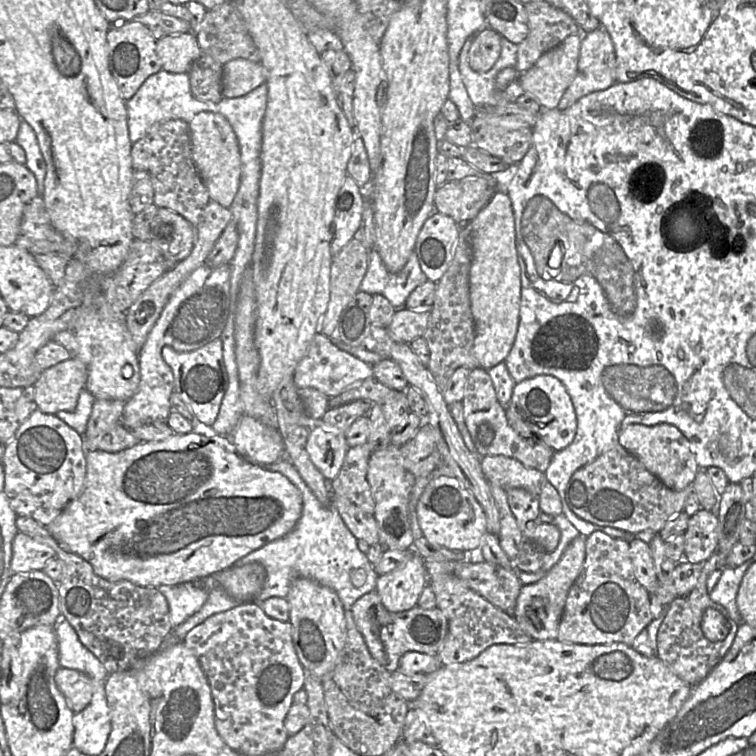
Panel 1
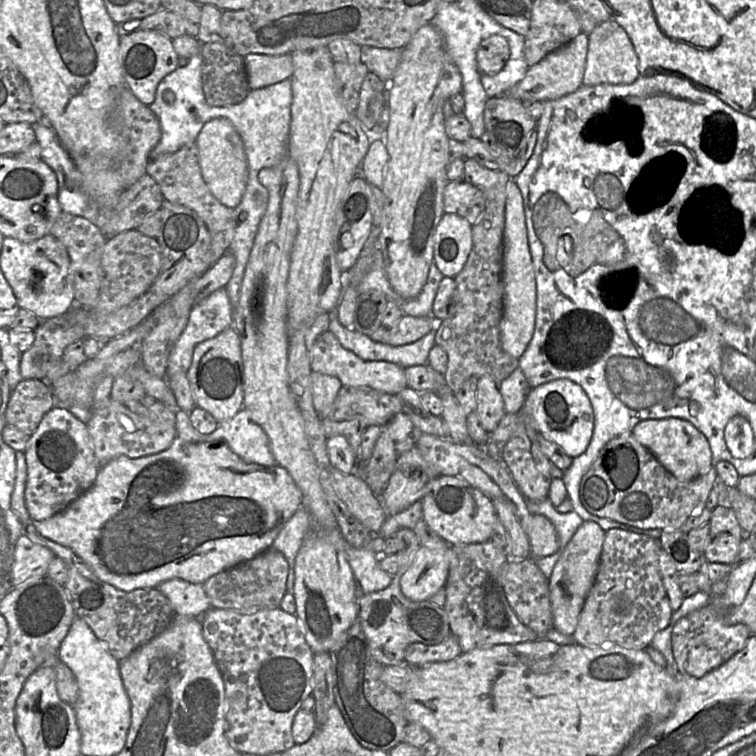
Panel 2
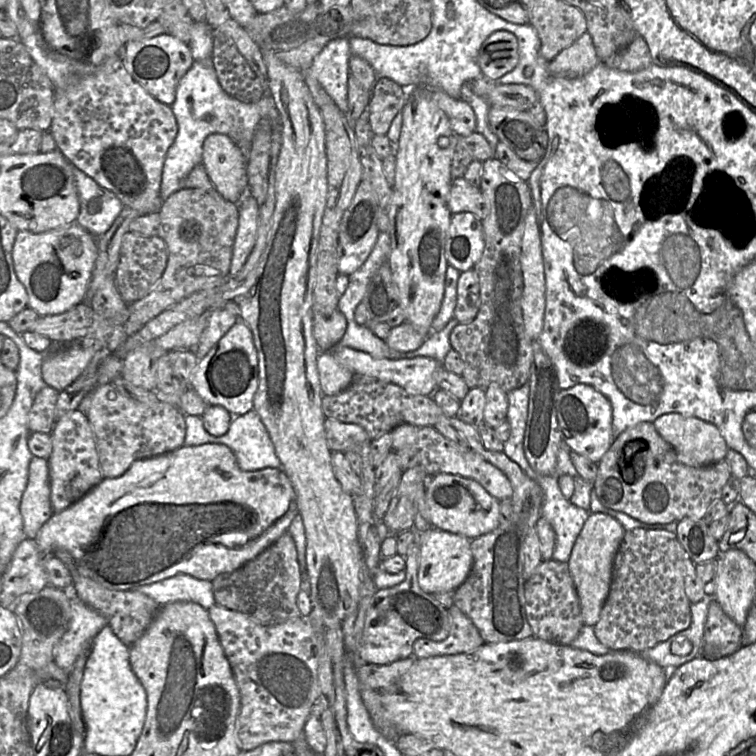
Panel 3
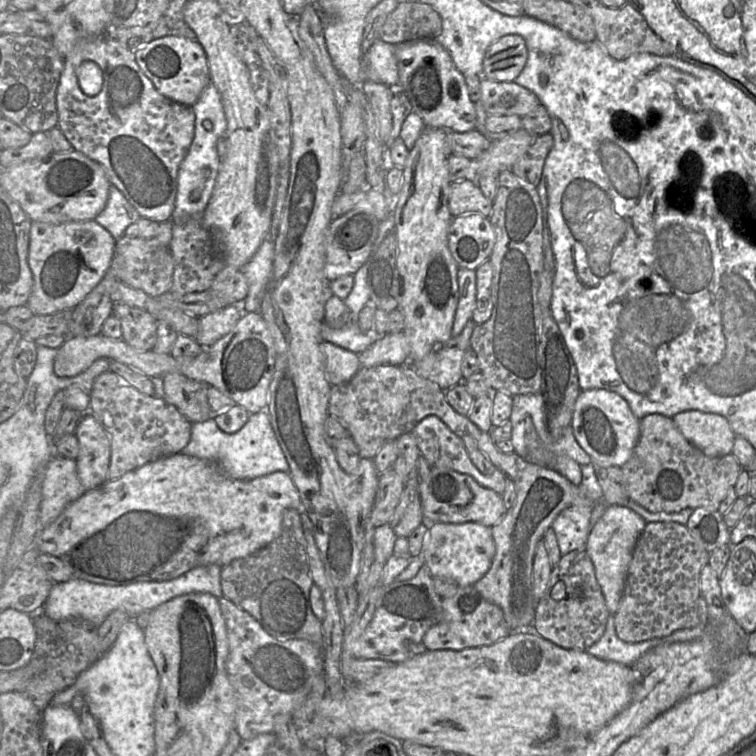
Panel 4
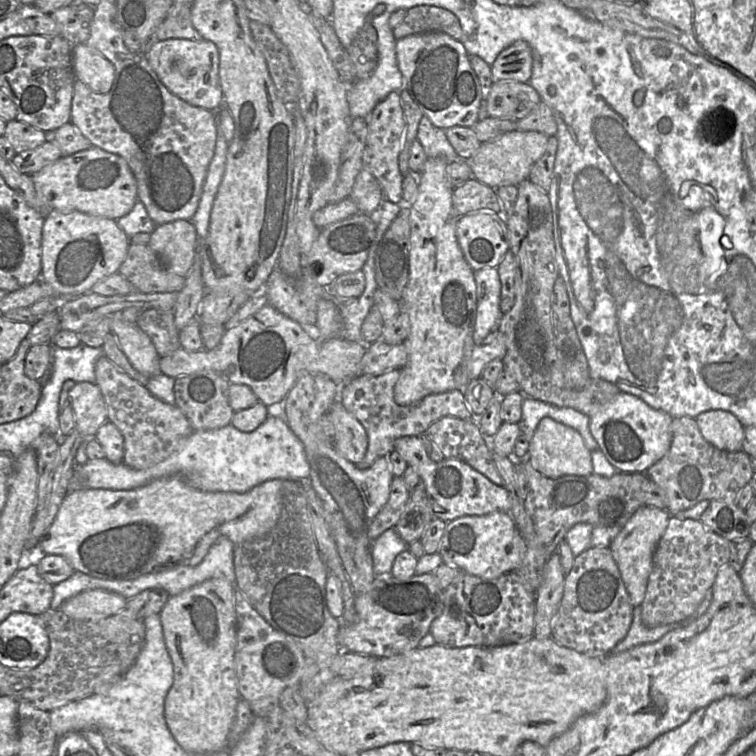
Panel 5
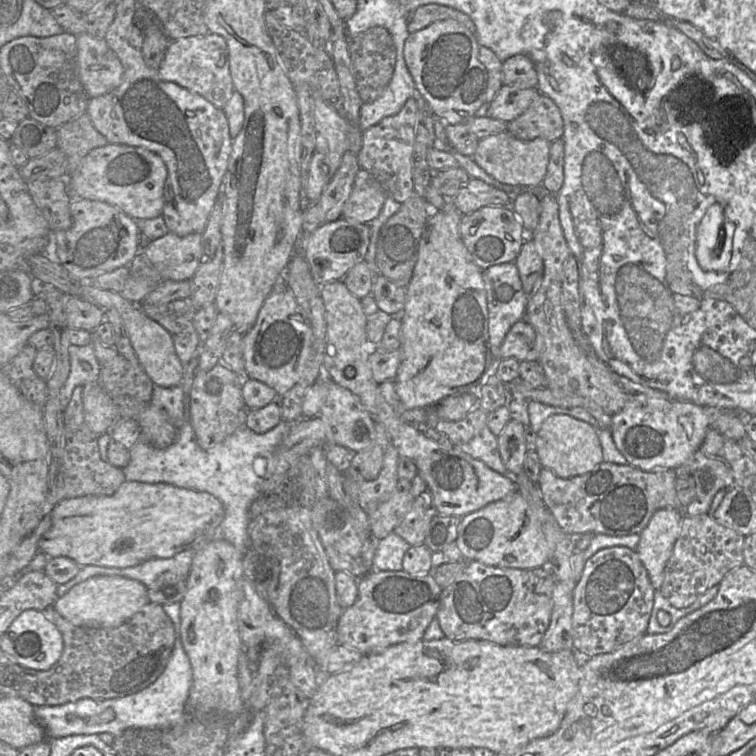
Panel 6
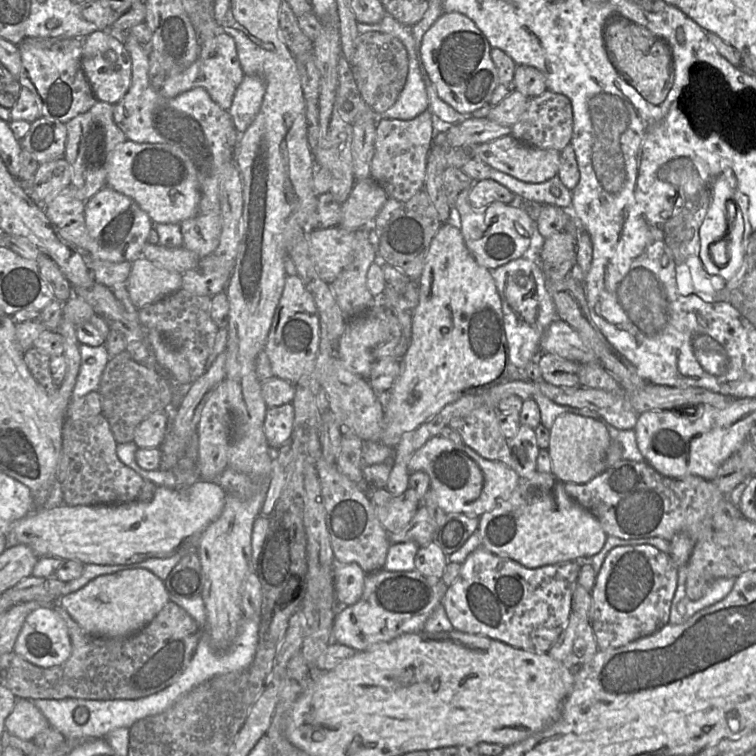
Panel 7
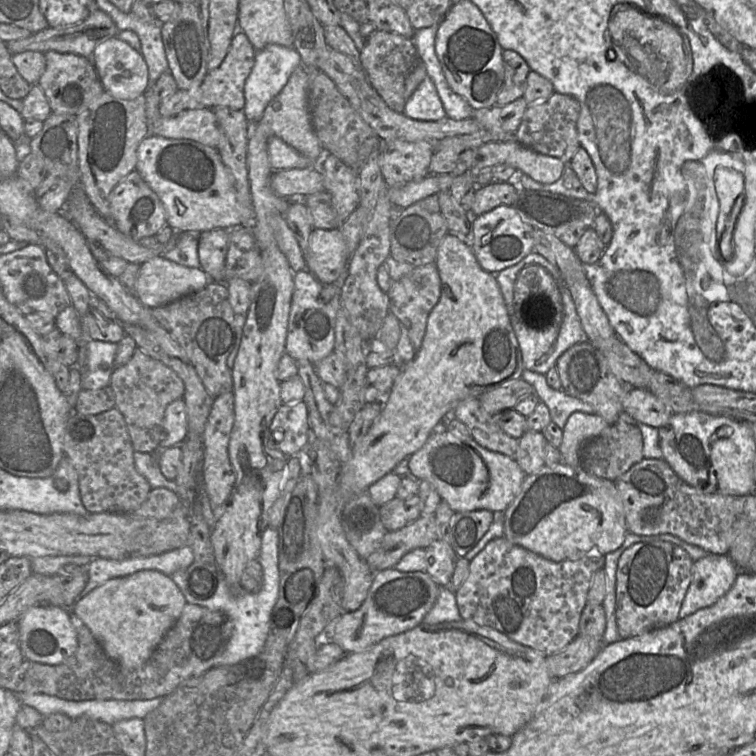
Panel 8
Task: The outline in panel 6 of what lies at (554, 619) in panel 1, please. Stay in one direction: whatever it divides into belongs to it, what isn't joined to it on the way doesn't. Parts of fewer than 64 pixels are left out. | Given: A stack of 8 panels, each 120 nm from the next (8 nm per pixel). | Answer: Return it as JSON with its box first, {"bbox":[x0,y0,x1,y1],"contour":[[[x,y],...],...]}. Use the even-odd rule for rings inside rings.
{"bbox":[635,508,682,590],"contour":[[[662,508],[654,513],[639,534],[640,540],[635,550],[656,590],[661,587],[665,567],[681,533],[682,518],[680,511]]]}

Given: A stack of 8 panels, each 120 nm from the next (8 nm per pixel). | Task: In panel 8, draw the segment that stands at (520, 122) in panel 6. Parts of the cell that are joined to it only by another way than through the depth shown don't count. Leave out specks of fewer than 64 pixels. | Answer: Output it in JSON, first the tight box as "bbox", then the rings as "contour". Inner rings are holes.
{"bbox":[514,92,580,164],"contour":[[[555,92],[548,99],[527,107],[521,123],[514,133],[514,140],[537,153],[556,157],[565,164],[570,164],[580,147],[577,133],[578,116],[577,100],[572,96]]]}

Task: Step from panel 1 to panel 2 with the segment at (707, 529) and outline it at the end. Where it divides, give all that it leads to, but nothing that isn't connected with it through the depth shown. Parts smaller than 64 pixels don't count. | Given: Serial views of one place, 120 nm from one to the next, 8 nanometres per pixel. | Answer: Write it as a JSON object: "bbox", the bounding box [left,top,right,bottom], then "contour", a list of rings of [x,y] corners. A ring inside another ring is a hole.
{"bbox":[703,506,746,564],"contour":[[[717,506],[708,522],[709,542],[703,552],[708,563],[739,564],[739,549],[746,537],[731,507]]]}

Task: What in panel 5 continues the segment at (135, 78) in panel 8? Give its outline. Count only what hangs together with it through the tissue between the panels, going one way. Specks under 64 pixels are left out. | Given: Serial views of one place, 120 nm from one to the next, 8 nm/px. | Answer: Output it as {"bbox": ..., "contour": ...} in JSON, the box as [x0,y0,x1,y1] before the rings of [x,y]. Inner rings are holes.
{"bbox":[73,43,114,93],"contour":[[[85,43],[73,47],[76,77],[95,93],[107,93],[114,82],[114,65]]]}

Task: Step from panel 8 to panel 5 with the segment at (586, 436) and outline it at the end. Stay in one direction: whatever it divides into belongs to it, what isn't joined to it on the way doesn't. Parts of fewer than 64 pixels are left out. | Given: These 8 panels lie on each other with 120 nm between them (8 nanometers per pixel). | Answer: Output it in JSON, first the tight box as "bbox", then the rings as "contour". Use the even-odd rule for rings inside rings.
{"bbox":[528,418,594,478],"contour":[[[542,418],[530,441],[528,460],[533,468],[549,478],[567,475],[587,476],[594,474],[592,453],[582,436],[573,428],[552,418]]]}

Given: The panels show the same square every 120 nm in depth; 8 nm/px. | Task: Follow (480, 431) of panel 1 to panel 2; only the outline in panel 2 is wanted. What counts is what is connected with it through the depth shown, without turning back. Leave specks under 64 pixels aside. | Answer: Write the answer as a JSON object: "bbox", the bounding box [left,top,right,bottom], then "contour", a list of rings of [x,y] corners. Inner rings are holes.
{"bbox":[475,376,505,434],"contour":[[[482,376],[477,381],[477,408],[475,413],[482,427],[491,434],[504,415],[505,404],[500,392],[500,382],[495,382],[489,376]]]}

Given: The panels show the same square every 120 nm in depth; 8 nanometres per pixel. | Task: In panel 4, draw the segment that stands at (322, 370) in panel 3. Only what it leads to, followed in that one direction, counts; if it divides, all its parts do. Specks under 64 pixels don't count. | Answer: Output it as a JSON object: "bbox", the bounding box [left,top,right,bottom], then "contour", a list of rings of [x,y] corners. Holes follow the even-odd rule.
{"bbox":[322,341,362,386],"contour":[[[322,341],[326,377],[332,386],[350,381],[362,367],[359,354],[328,341]]]}

